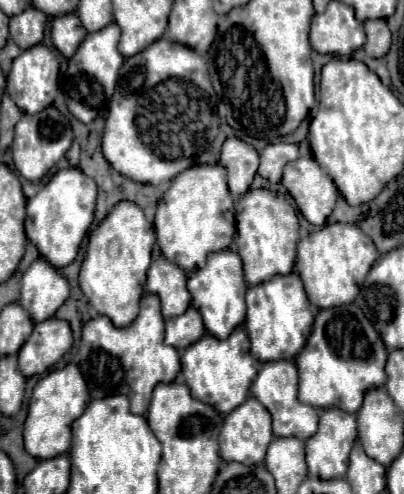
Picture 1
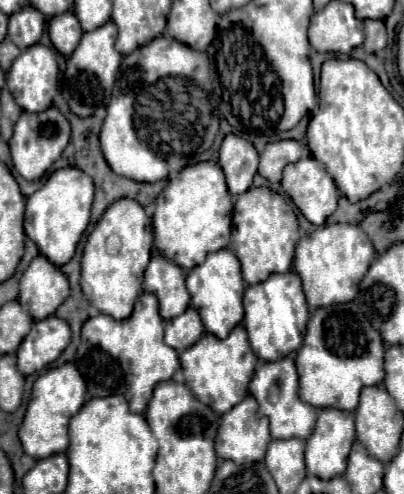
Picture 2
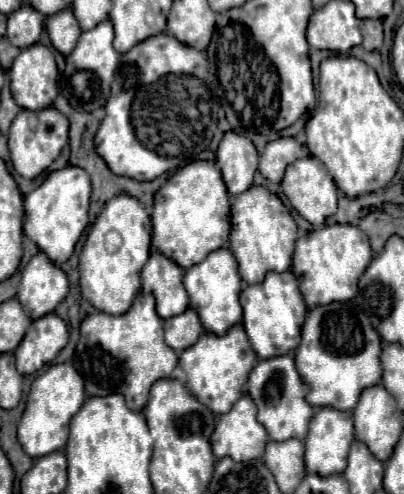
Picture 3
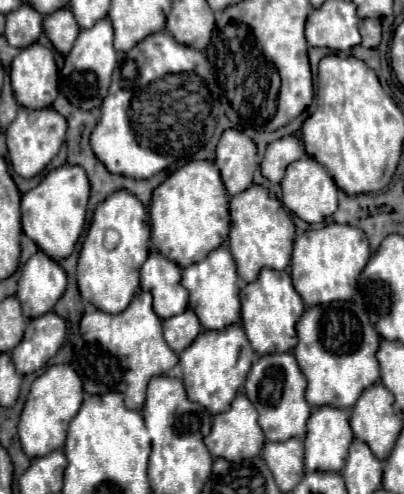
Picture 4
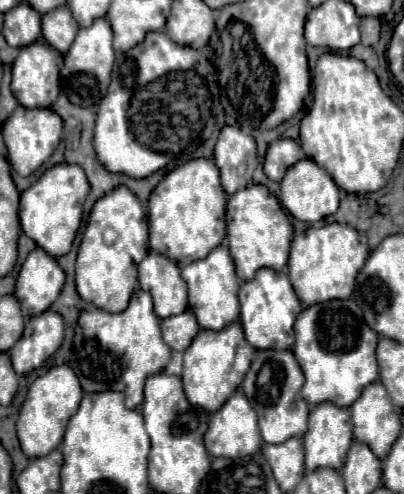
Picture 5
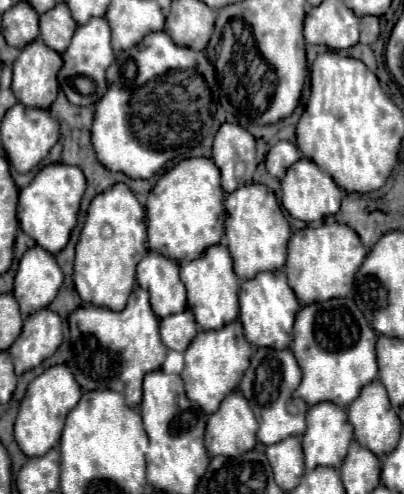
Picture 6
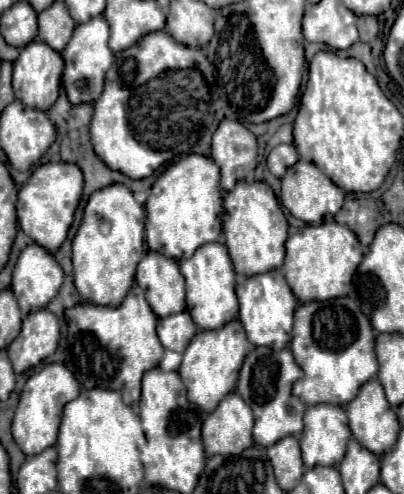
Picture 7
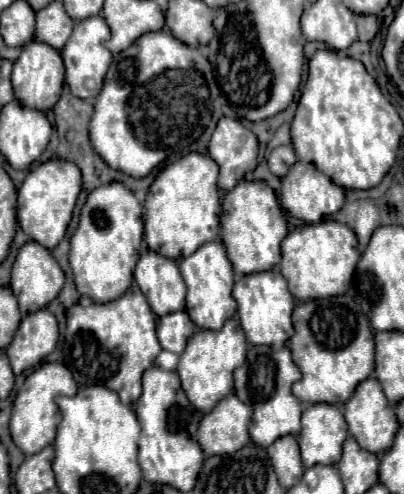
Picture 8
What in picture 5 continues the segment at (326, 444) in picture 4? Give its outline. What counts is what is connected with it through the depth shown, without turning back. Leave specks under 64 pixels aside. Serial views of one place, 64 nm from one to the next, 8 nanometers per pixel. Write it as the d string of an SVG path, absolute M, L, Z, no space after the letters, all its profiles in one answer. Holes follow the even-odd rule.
M318 404L310 408L308 418L308 432L304 436L304 452L306 452L306 472L316 468L334 468L340 470L344 466L344 456L352 444L352 424L350 424L350 410L336 408L334 404Z

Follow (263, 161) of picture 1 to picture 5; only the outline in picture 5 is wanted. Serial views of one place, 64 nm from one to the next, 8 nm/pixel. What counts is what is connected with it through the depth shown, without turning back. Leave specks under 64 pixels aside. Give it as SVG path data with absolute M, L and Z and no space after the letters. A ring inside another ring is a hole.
M280 138L276 142L272 142L268 146L268 152L266 152L266 160L264 160L264 174L274 180L274 182L280 182L284 172L296 164L298 160L302 160L306 154L304 150L300 148L298 142L290 140L290 138Z

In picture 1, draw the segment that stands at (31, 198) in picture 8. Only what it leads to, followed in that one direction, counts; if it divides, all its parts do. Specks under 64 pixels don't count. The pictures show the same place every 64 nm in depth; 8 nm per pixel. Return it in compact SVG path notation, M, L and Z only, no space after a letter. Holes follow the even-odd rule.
M80 168L58 170L52 180L28 200L26 214L26 234L28 240L38 248L40 256L48 260L54 268L64 268L74 262L78 248L94 220L96 206L96 182L86 176Z

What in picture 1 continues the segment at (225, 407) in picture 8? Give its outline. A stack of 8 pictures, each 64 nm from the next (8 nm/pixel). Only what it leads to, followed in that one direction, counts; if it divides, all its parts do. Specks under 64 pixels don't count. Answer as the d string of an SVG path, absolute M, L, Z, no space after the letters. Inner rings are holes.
M248 398L242 406L232 410L226 420L224 428L220 432L220 456L224 462L240 462L240 464L258 464L266 456L266 448L272 442L272 418L270 412L256 400Z

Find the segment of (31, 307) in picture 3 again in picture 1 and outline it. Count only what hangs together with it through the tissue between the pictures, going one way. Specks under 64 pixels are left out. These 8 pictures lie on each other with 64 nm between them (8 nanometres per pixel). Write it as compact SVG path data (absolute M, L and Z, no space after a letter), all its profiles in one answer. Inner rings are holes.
M38 258L22 276L20 306L34 322L44 322L56 314L68 294L70 286L60 270L52 268L44 258Z

